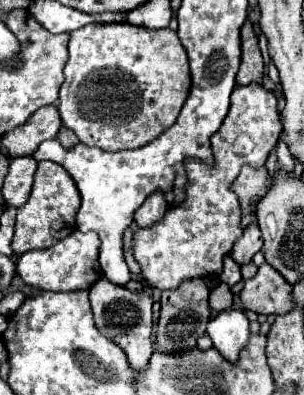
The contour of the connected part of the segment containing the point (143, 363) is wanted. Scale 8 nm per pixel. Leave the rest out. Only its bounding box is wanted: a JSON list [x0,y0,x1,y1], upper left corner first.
[90,277,154,377]

